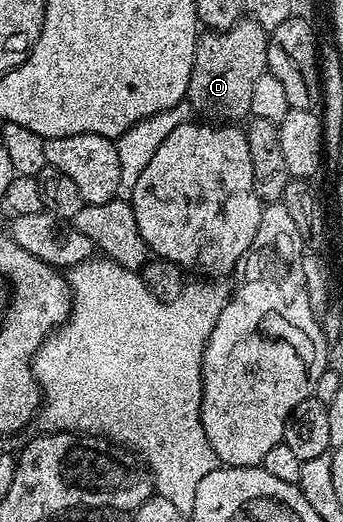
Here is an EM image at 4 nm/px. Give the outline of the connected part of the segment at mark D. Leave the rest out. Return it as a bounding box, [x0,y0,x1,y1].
[185,18,268,122]

